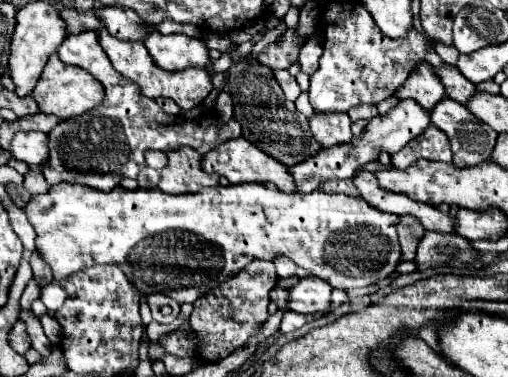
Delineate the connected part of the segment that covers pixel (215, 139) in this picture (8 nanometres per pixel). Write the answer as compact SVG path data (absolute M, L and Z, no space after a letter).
M97 31L67 35L65 41L59 45L57 55L63 63L83 67L95 79L99 79L105 87L105 101L79 117L61 121L61 125L49 131L51 155L49 161L41 167L49 185L57 185L63 181L111 191L123 177L135 179L137 173L147 167L145 151L149 149L175 151L183 145L189 145L205 155L217 145L241 137L241 125L237 125L235 119L221 123L217 113L205 113L203 119L193 121L165 113L155 99L149 99L141 93L137 83L127 81L113 69L109 57L103 53L97 41Z

